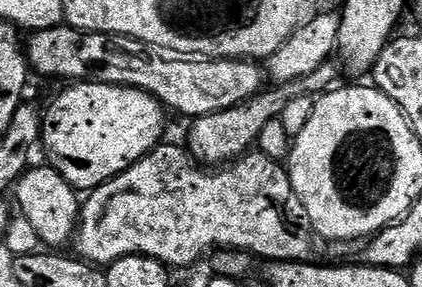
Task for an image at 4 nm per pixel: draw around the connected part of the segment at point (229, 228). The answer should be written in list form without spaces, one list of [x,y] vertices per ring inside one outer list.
[[[167,145],[156,146],[140,162],[134,162],[128,170],[86,195],[73,235],[74,253],[78,257],[103,268],[130,254],[156,258],[168,268],[191,266],[202,254],[207,256],[217,250],[245,250],[267,262],[312,261],[312,235],[306,229],[294,230],[287,215],[287,205],[293,202],[293,195],[286,165],[264,154],[248,152],[212,172],[193,164],[182,145]]]

